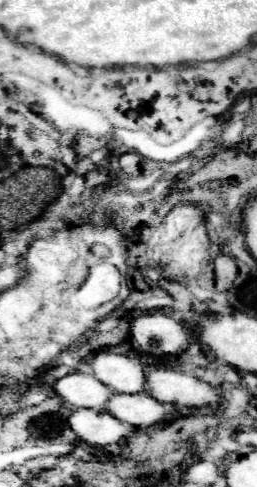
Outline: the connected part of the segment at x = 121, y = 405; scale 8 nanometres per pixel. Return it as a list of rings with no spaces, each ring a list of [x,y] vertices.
[[[147,392],[137,394],[113,394],[107,406],[107,412],[123,424],[137,428],[153,426],[165,418],[163,404],[151,398]]]

